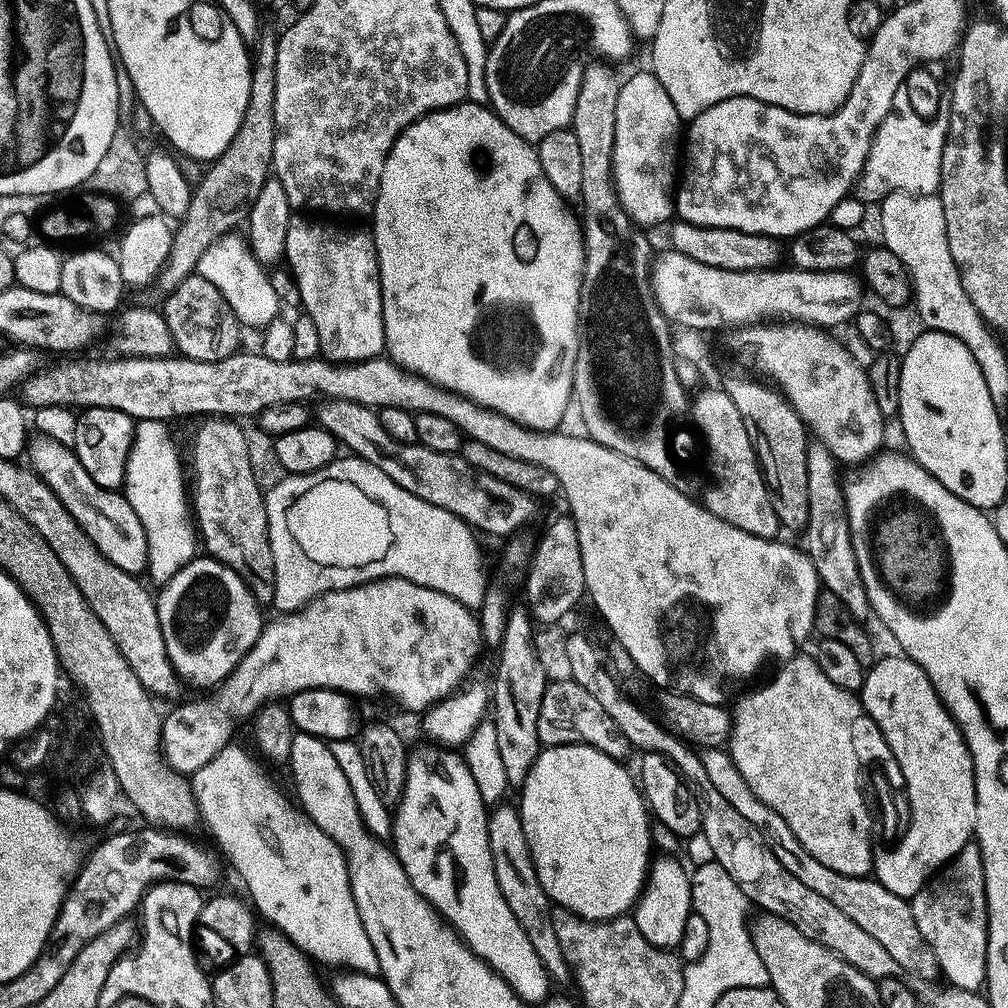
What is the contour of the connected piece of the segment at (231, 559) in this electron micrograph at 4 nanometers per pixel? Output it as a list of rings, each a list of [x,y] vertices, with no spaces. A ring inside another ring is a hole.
[[[210,418],[204,424],[197,432],[196,445],[192,448],[192,468],[190,464],[190,500],[194,505],[194,520],[198,525],[199,539],[203,547],[204,544],[208,547],[207,555],[211,559],[225,564],[244,579],[261,606],[275,605],[276,575],[274,550],[270,546],[268,502],[265,489],[260,489],[260,484],[256,481],[256,472],[252,469],[252,448],[248,445],[248,436],[239,428],[241,425],[231,419]]]

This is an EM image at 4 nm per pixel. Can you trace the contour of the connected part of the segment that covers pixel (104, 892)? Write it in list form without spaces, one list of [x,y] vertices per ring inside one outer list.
[[[151,826],[141,829],[141,832],[124,832],[121,836],[110,837],[93,850],[92,857],[83,861],[61,906],[60,917],[44,953],[32,968],[33,977],[66,978],[66,970],[74,966],[78,954],[82,954],[82,950],[86,950],[86,946],[96,941],[99,935],[129,919],[131,912],[135,913],[143,905],[145,894],[157,884],[175,882],[207,890],[219,882],[221,857],[215,851],[210,852],[179,832]]]

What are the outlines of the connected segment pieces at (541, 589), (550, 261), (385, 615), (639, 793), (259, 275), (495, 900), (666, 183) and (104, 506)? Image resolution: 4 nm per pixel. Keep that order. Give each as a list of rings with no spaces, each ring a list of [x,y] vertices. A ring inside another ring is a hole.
[[[570,518],[556,520],[549,526],[536,546],[536,554],[532,558],[532,566],[526,573],[528,579],[527,607],[531,615],[541,625],[556,626],[564,620],[585,599],[586,570],[582,566],[582,546],[578,542],[576,523]]]
[[[465,102],[456,108],[443,108],[440,112],[431,112],[428,116],[423,116],[418,122],[409,126],[398,138],[394,150],[388,155],[386,170],[382,174],[382,186],[376,199],[376,232],[374,239],[376,242],[376,253],[380,259],[380,289],[384,299],[384,333],[386,334],[386,352],[391,361],[405,371],[412,373],[413,376],[421,376],[424,380],[437,384],[440,388],[445,388],[447,392],[456,392],[459,396],[464,396],[484,408],[489,408],[492,412],[510,418],[514,423],[521,424],[523,428],[528,428],[532,432],[556,432],[559,424],[563,422],[564,415],[568,412],[568,407],[573,407],[574,393],[576,391],[576,359],[580,353],[580,342],[582,339],[582,297],[584,295],[584,234],[582,224],[579,219],[572,217],[572,212],[568,208],[563,196],[554,190],[550,178],[546,178],[546,170],[542,170],[540,153],[527,140],[523,140],[514,130],[506,127],[500,117],[492,111],[491,107]]]
[[[390,578],[346,591],[328,592],[299,612],[267,623],[254,650],[220,686],[212,700],[190,702],[163,719],[165,760],[180,775],[191,777],[233,743],[236,722],[250,720],[268,704],[314,689],[335,690],[357,698],[386,694],[408,711],[423,714],[455,695],[464,685],[484,647],[479,617],[456,599],[420,587],[406,579]]]
[[[567,744],[561,748],[544,748],[540,753],[538,762],[534,762],[524,787],[519,793],[519,796],[521,796],[518,811],[522,826],[525,828],[526,842],[529,843],[530,854],[534,866],[537,868],[542,887],[545,888],[546,894],[557,909],[572,912],[575,916],[580,916],[584,920],[611,922],[627,917],[640,903],[640,896],[644,893],[644,885],[648,882],[648,870],[654,859],[654,853],[652,853],[654,820],[648,811],[647,804],[644,802],[644,793],[637,777],[633,773],[631,776],[624,767],[625,765],[621,761],[610,758],[606,754],[602,754],[602,750],[591,748],[585,744]]]
[[[231,234],[222,236],[214,242],[204,254],[198,269],[198,275],[206,278],[213,286],[218,286],[222,298],[234,310],[234,314],[240,319],[241,325],[248,328],[268,328],[282,313],[282,305],[276,285],[264,274],[265,267],[256,260],[255,254],[249,247],[249,241],[243,235]]]
[[[427,746],[421,752],[413,751],[408,762],[404,795],[394,808],[391,843],[396,857],[402,862],[414,890],[432,903],[437,912],[451,924],[465,946],[478,958],[487,962],[501,978],[509,984],[525,1005],[543,1005],[554,992],[554,981],[548,975],[533,943],[514,918],[498,886],[494,872],[494,860],[490,852],[488,837],[489,805],[484,804],[478,785],[470,774],[465,757],[456,750],[445,750],[439,746]]]
[[[645,70],[637,76],[632,76],[627,81],[623,81],[620,97],[618,98],[618,134],[616,135],[616,149],[614,150],[615,174],[616,174],[616,192],[620,196],[620,202],[624,206],[624,211],[631,216],[632,221],[641,229],[649,230],[655,224],[664,224],[668,219],[674,216],[674,197],[678,191],[678,161],[682,156],[682,121],[678,110],[674,106],[674,102],[670,102],[670,94],[666,94],[666,86],[662,86],[662,82],[656,77],[655,72]]]
[[[37,435],[31,441],[26,456],[27,459],[32,459],[32,471],[44,479],[50,490],[54,490],[62,506],[66,506],[66,510],[72,515],[72,520],[78,522],[90,542],[98,546],[100,553],[114,562],[118,570],[126,570],[137,578],[143,577],[148,571],[148,535],[142,526],[142,518],[134,514],[134,506],[130,506],[123,491],[111,492],[98,486],[98,482],[90,478],[86,466],[82,466],[75,451],[69,445],[59,444],[49,436]]]

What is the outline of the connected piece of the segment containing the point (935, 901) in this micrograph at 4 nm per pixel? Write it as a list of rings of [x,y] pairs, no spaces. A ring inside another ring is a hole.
[[[979,843],[964,847],[910,903],[914,922],[936,955],[947,983],[967,992],[980,992],[988,978],[988,892]]]

